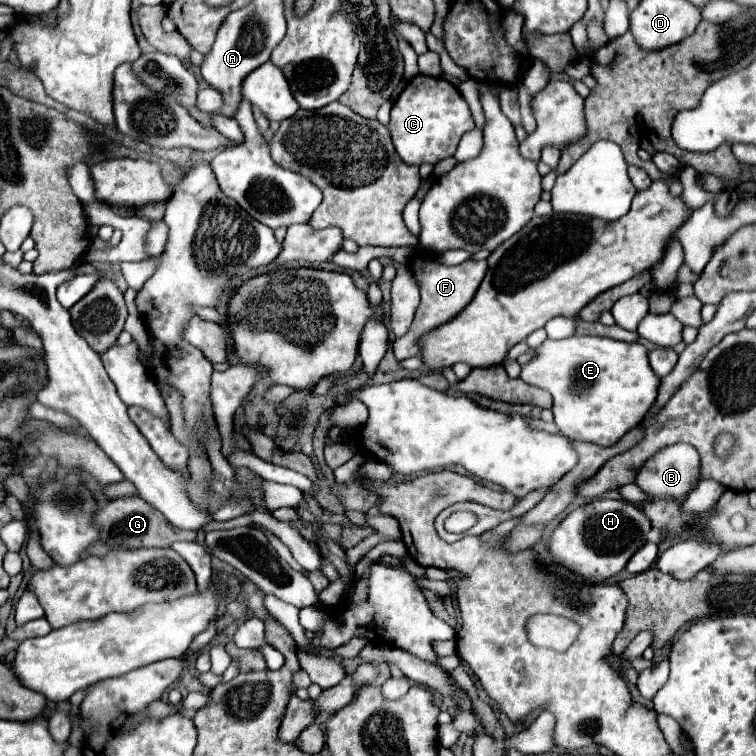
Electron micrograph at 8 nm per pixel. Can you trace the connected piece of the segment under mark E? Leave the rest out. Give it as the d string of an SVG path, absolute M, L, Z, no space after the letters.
M597 336L545 340L537 348L537 356L523 366L521 380L553 396L551 410L563 436L597 446L613 446L631 428L641 424L655 404L661 384L661 378L649 366L645 346Z

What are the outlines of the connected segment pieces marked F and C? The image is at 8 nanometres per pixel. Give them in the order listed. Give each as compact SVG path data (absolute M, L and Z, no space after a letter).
M417 250L411 258L411 266L415 270L415 280L417 280L419 290L421 290L421 304L415 312L415 320L413 320L409 332L405 336L397 338L395 344L393 344L393 352L395 352L395 358L399 362L405 360L405 358L421 354L421 338L425 334L429 334L431 330L435 330L435 328L447 324L449 320L453 320L473 300L485 272L487 272L487 262L485 260L479 260L479 262L467 260L459 266L443 266L443 264L435 262L433 256L427 250Z
M415 76L405 90L399 94L397 102L391 108L389 132L395 146L395 152L405 164L437 164L455 154L461 136L475 126L469 106L459 94L459 90L449 84L445 78Z

